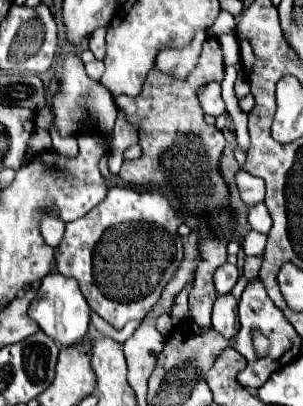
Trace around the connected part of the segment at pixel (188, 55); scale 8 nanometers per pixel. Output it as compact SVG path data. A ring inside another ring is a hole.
M197 32L193 42L187 48L183 48L183 50L177 50L177 48L161 50L157 60L155 60L155 68L163 70L165 74L169 74L173 78L187 78L189 72L197 66L201 46L203 46L205 40L207 40L207 34Z

